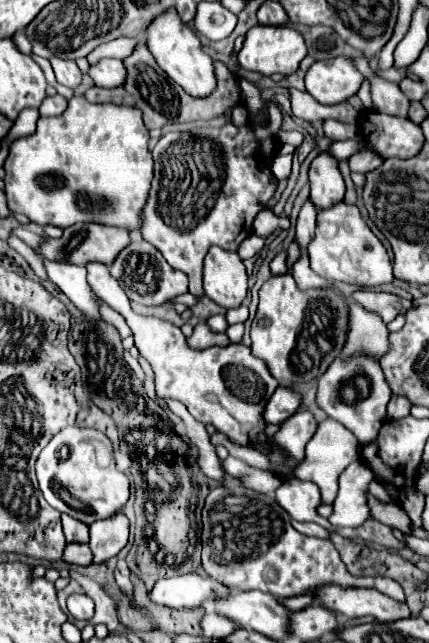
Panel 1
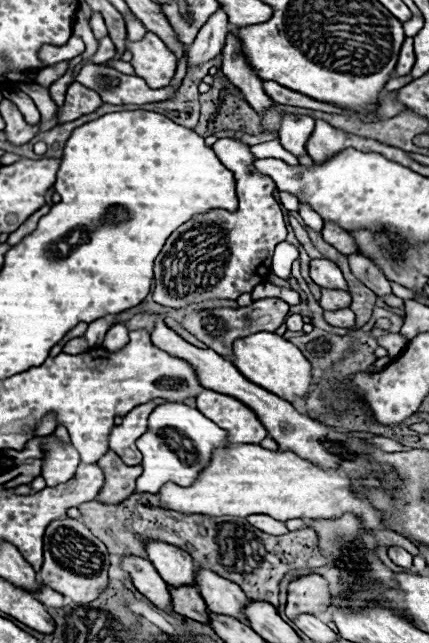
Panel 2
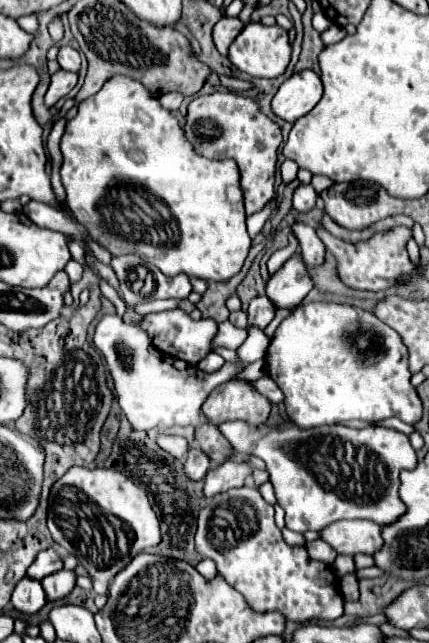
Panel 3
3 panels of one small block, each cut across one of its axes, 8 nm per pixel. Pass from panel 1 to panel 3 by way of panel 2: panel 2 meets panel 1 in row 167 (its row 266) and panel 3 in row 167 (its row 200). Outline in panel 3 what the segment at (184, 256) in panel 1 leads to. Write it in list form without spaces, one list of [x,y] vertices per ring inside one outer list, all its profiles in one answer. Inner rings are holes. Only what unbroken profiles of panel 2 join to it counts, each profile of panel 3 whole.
[[[216,92],[208,96],[198,96],[190,102],[184,136],[194,146],[196,154],[202,154],[212,160],[232,158],[242,174],[242,192],[246,214],[260,212],[274,196],[276,184],[276,162],[278,148],[282,144],[282,130],[266,114],[260,112],[260,106],[246,96],[232,92]]]

